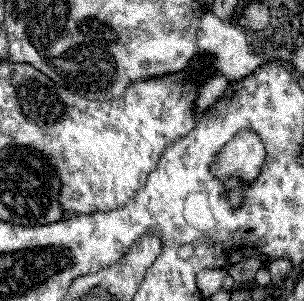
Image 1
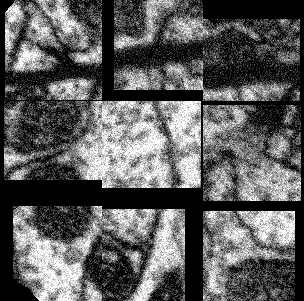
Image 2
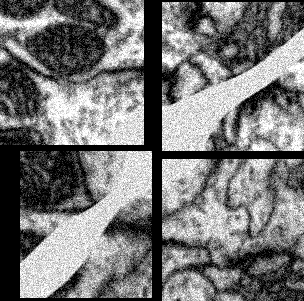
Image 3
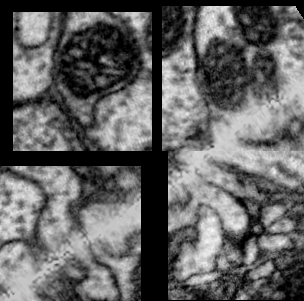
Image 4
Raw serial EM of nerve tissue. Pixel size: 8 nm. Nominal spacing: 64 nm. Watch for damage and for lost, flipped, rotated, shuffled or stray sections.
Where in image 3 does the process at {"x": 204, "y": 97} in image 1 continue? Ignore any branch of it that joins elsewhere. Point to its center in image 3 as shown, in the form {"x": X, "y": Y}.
{"x": 191, "y": 81}

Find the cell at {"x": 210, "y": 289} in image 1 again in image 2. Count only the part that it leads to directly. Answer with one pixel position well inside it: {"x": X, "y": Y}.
{"x": 279, "y": 146}

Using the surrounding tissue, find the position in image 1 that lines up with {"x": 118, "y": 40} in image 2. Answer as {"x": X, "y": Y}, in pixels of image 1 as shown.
{"x": 233, "y": 42}

